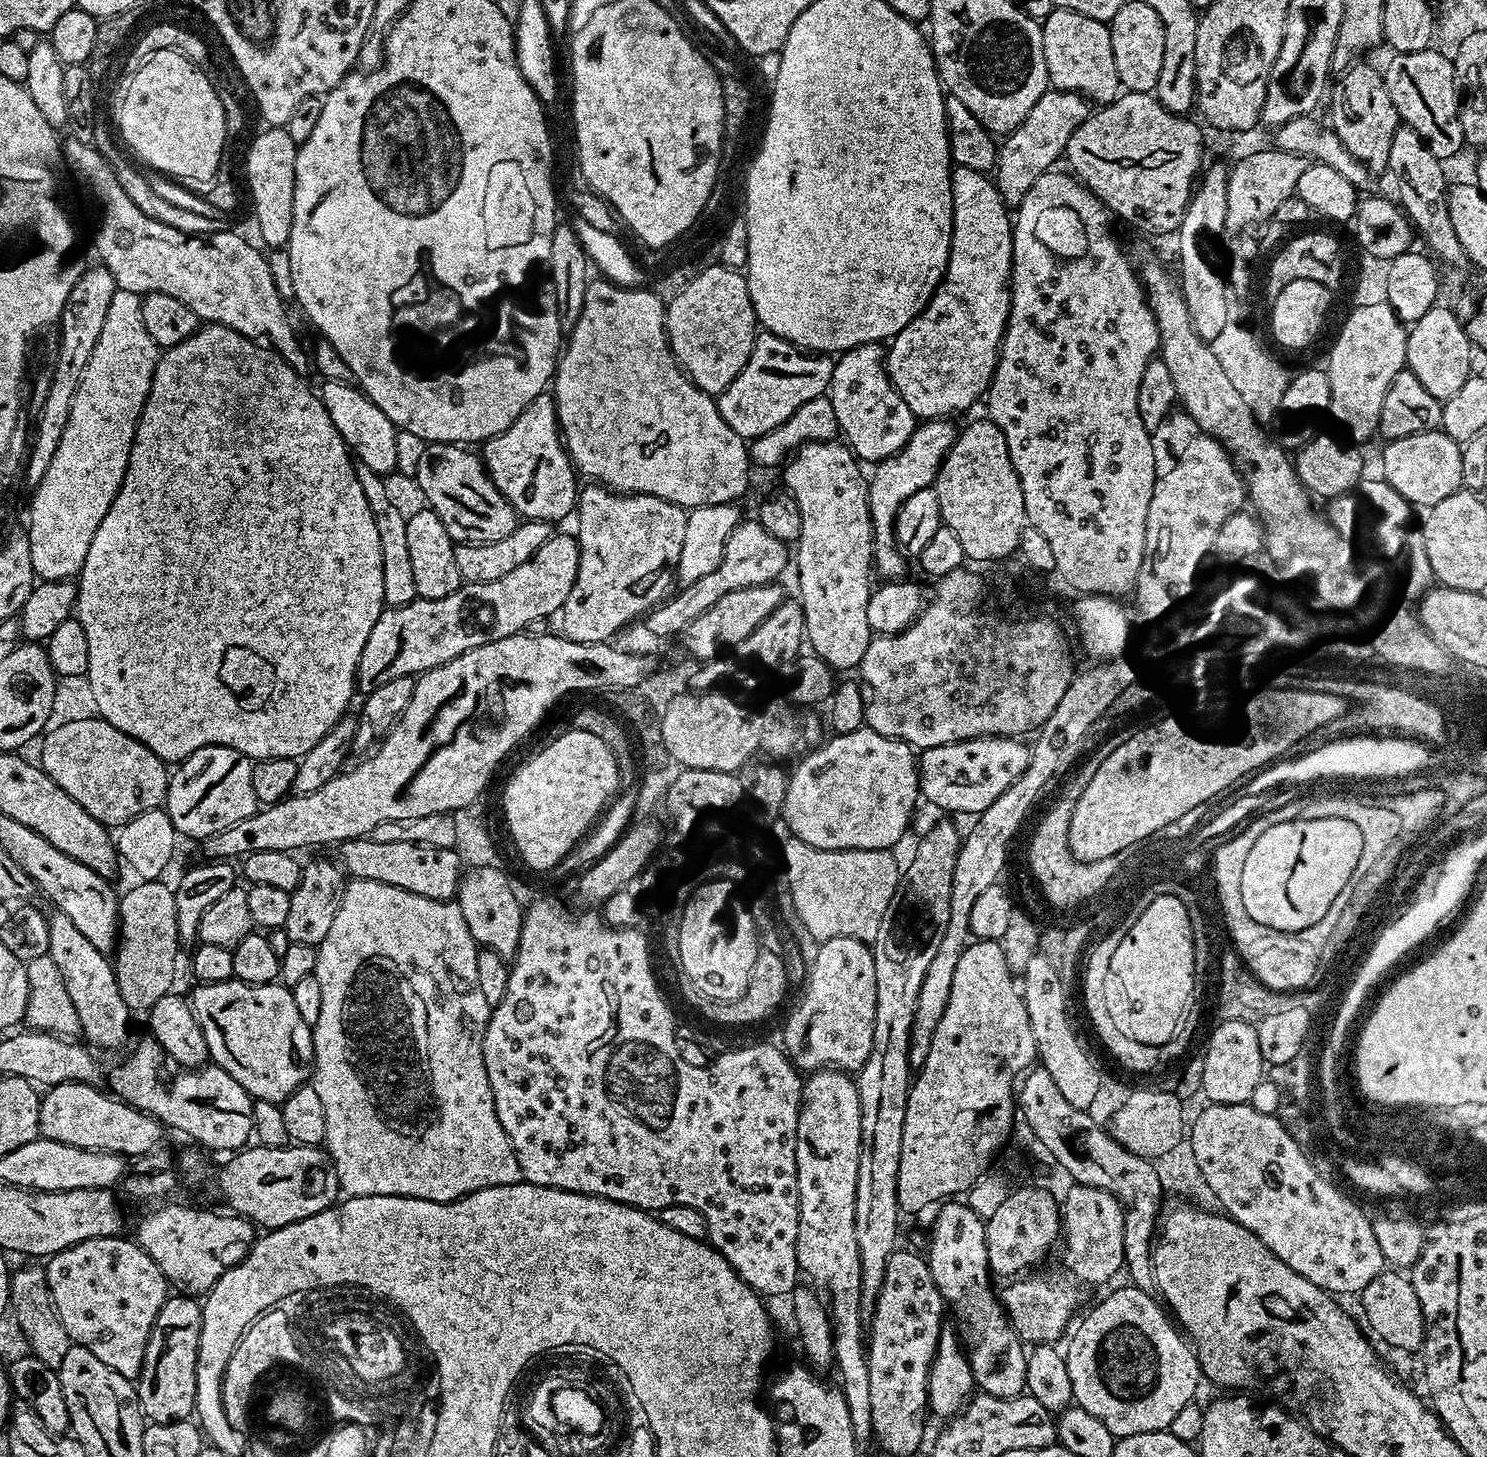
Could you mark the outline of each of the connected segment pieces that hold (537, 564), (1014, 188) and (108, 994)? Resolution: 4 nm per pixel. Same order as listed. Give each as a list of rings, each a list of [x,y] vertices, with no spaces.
[[[557,531],[522,566],[510,570],[510,574],[502,574],[494,582],[461,583],[454,594],[446,594],[446,598],[433,600],[415,599],[406,605],[385,607],[380,613],[378,622],[374,622],[374,630],[370,630],[370,638],[362,650],[362,658],[356,667],[356,686],[361,693],[367,694],[378,686],[390,682],[390,678],[403,676],[419,677],[432,668],[442,666],[478,646],[486,646],[490,642],[498,642],[498,638],[510,638],[523,633],[534,618],[552,618],[563,609],[566,597],[570,595],[570,586],[574,586],[574,578],[578,578],[578,558],[580,557],[580,541],[575,535]]]
[[[1049,90],[1030,106],[1030,112],[1026,118],[1014,129],[1003,137],[996,153],[996,166],[994,169],[994,179],[996,189],[1000,192],[1004,205],[1009,210],[1020,207],[1022,198],[1034,186],[1038,178],[1042,178],[1044,172],[1053,171],[1057,167],[1056,159],[1064,156],[1064,147],[1070,140],[1070,134],[1082,126],[1090,115],[1089,101],[1079,96],[1076,92],[1058,92]]]
[[[59,910],[48,916],[50,930],[50,946],[47,956],[58,966],[58,974],[62,974],[62,986],[66,986],[66,994],[70,994],[70,1002],[74,1002],[74,1010],[78,1010],[78,1022],[83,1039],[89,1045],[109,1044],[116,1048],[128,1040],[128,1023],[134,1012],[128,1008],[118,988],[113,961],[98,946],[92,945],[81,932],[74,927],[74,922],[66,918]]]

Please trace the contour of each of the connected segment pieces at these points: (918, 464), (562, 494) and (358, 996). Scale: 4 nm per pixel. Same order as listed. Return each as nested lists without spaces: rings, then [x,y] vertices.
[[[948,418],[917,423],[915,430],[906,442],[906,446],[902,446],[902,450],[898,450],[898,454],[879,461],[875,465],[876,473],[868,480],[868,514],[872,523],[872,562],[875,575],[877,577],[884,576],[880,578],[885,581],[898,580],[905,575],[904,560],[906,561],[906,556],[900,551],[900,545],[896,543],[896,515],[902,502],[906,502],[906,498],[910,498],[910,494],[918,494],[918,490],[935,485],[936,475],[940,472],[942,462],[958,435],[957,425],[954,426],[952,423],[953,421]]]
[[[545,390],[541,396],[534,398],[518,418],[502,434],[492,440],[484,441],[482,445],[482,459],[488,470],[488,476],[498,486],[498,490],[512,503],[512,508],[524,520],[546,520],[557,522],[575,513],[578,503],[578,473],[572,465],[564,442],[560,435],[560,423],[556,413],[556,401],[552,399],[551,391]]]
[[[349,879],[344,886],[344,897],[338,906],[338,914],[334,914],[334,923],[326,933],[324,941],[316,948],[316,970],[314,975],[318,978],[318,986],[322,986],[322,1011],[318,1013],[318,1022],[312,1029],[312,1041],[314,1042],[314,1067],[310,1077],[310,1083],[314,1090],[318,1090],[318,1098],[322,1098],[322,1107],[326,1109],[326,1138],[324,1144],[326,1151],[336,1168],[336,1177],[340,1183],[340,1191],[345,1197],[350,1196],[409,1196],[410,1198],[422,1198],[439,1204],[449,1204],[452,1200],[460,1200],[472,1192],[477,1192],[490,1186],[506,1186],[507,1184],[519,1184],[522,1177],[518,1158],[510,1146],[510,1138],[506,1138],[506,1130],[502,1130],[502,1122],[498,1122],[498,1114],[494,1110],[494,1094],[490,1090],[490,1078],[486,1078],[486,1062],[482,1058],[482,1042],[486,1034],[486,1026],[492,1017],[492,1008],[482,995],[478,983],[478,945],[466,926],[466,918],[462,918],[462,910],[459,904],[446,900],[431,900],[422,898],[418,894],[410,894],[401,888],[386,886],[382,882],[370,882],[369,880]]]

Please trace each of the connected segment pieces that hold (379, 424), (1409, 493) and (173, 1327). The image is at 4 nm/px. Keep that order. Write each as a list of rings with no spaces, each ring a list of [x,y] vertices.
[[[324,380],[321,385],[318,388],[319,398],[326,406],[326,414],[330,414],[338,434],[342,434],[349,452],[355,459],[366,462],[381,477],[387,477],[387,472],[394,471],[400,460],[401,437],[396,425],[390,422],[390,418],[386,418],[386,414],[382,414],[382,410],[378,410],[378,406],[374,406],[372,399],[356,384]]]
[[[1442,430],[1426,434],[1410,434],[1410,438],[1398,438],[1387,441],[1384,448],[1383,479],[1388,481],[1406,502],[1417,509],[1433,508],[1442,498],[1450,498],[1450,494],[1461,491],[1462,448]]]
[[[172,1294],[162,1306],[162,1310],[158,1310],[158,1318],[146,1342],[142,1370],[135,1381],[140,1409],[153,1424],[187,1420],[196,1411],[200,1362],[198,1342],[202,1330],[201,1307],[201,1301],[191,1295]]]

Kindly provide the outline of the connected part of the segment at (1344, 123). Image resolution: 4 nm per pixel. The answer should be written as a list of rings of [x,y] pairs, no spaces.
[[[1353,62],[1339,73],[1340,81],[1333,83],[1330,88],[1330,100],[1332,96],[1332,120],[1330,126],[1338,134],[1342,146],[1358,160],[1367,166],[1373,173],[1379,174],[1387,169],[1390,158],[1390,142],[1394,142],[1396,129],[1401,127],[1402,121],[1394,102],[1390,102],[1390,94],[1384,85],[1384,77],[1364,62]]]

